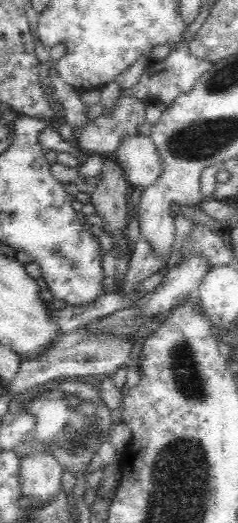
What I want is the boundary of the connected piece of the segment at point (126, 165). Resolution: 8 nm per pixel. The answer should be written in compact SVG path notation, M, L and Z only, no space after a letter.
M140 134L124 135L115 151L116 162L118 162L118 166L122 169L126 181L132 188L140 186L142 189L145 189L148 186L152 186L154 182L158 182L158 178L162 174L162 167L158 149L149 136Z

